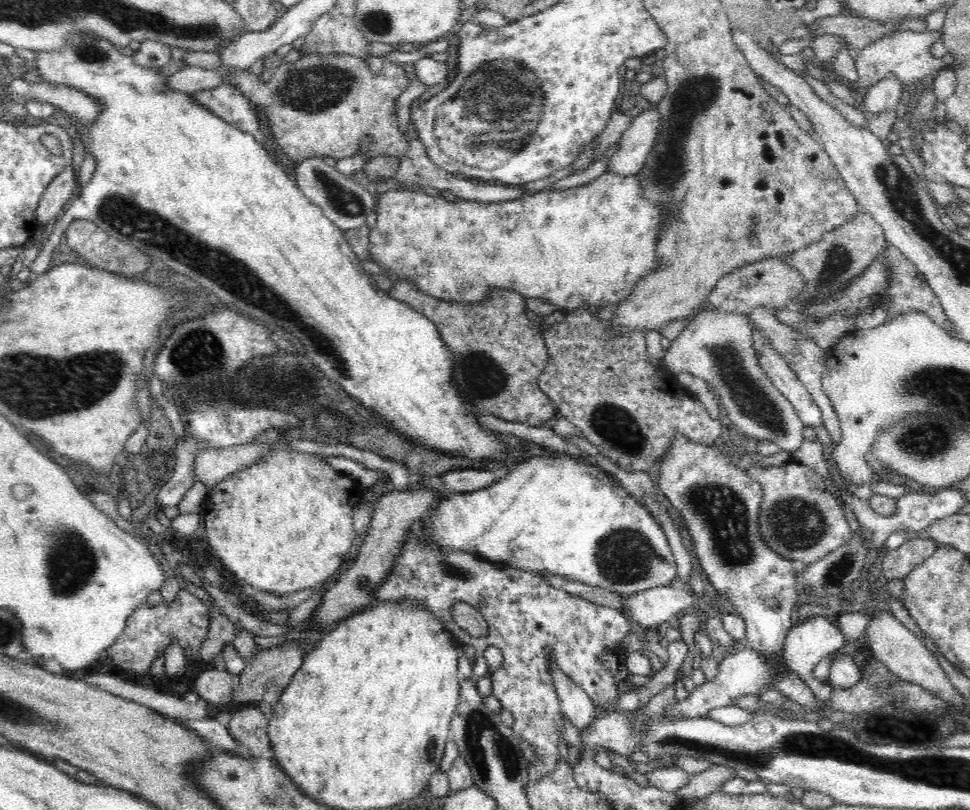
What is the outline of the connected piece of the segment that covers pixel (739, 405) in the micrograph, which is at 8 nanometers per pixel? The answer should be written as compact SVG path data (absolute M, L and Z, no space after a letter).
M705 306L686 322L682 334L671 341L665 352L664 367L674 376L687 372L704 379L714 393L722 413L737 426L752 443L770 441L787 452L796 452L804 437L805 425L792 403L786 399L762 371L758 353L752 346L753 323L748 314L724 312Z

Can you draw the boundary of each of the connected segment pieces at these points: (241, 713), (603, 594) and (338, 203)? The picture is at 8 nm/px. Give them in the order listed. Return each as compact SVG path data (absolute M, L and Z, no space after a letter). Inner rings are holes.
M247 705L230 715L227 729L236 742L246 744L252 756L260 757L271 742L267 735L269 716L257 705Z
M540 574L540 576L546 579L550 585L594 601L597 605L604 605L613 609L624 608L624 603L622 603L624 602L624 597L620 593L598 586L574 582L563 576L552 576L551 574Z
M321 158L305 159L291 171L291 175L304 196L319 206L323 213L344 231L364 226L366 216L376 211L376 202L362 180L342 174L336 167L326 164Z

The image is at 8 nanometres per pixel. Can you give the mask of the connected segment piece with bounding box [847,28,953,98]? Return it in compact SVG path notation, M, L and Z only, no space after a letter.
M941 28L934 32L928 30L924 32L902 30L870 43L863 49L858 50L859 53L855 57L858 80L854 83L847 82L847 86L857 98L860 98L861 95L857 94L858 90L869 89L870 86L875 85L878 81L893 76L903 84L905 98L912 96L916 92L916 82L920 78L932 76L940 68L953 63L953 56L950 52L946 52L944 58L936 58L930 53L930 46L933 46L934 42L939 40L940 35Z

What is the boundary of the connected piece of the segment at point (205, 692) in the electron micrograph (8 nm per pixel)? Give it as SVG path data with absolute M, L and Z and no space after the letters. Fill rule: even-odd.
M204 669L193 681L193 687L199 698L210 704L222 704L232 694L233 674L227 670ZM227 698L227 699L226 699Z

